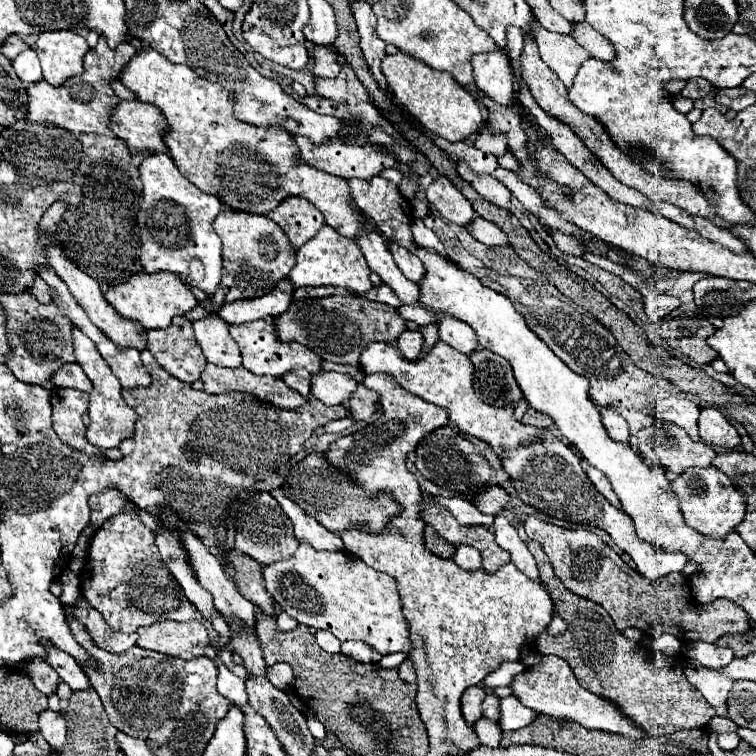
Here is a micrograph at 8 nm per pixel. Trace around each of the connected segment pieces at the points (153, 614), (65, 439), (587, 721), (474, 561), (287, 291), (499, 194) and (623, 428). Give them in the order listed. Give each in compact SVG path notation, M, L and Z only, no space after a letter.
M120 513L112 519L106 519L104 525L94 533L88 557L80 569L80 587L88 603L102 613L104 621L114 631L134 633L138 627L164 619L196 619L206 625L211 643L216 639L212 625L192 607L192 603L188 603L168 567L164 567L164 561L156 551L154 533L148 531L148 527L142 527L140 519L136 519L132 513Z
M52 389L52 427L62 443L72 449L92 455L94 459L104 459L98 447L90 445L84 437L86 425L82 423L82 413L88 409L88 393L78 389Z
M544 655L538 665L532 665L526 671L518 673L510 683L510 689L512 689L512 695L518 697L526 707L542 715L550 715L554 719L564 719L564 721L576 721L586 729L600 729L600 731L624 735L630 739L650 737L632 719L628 719L614 703L598 695L592 695L590 691L580 687L568 663L556 655Z
M458 545L456 553L452 557L452 561L460 567L460 569L468 569L468 571L476 571L482 565L482 557L476 549L466 547L466 545Z
M284 279L268 295L262 295L258 299L244 299L244 301L236 301L236 303L226 303L218 315L230 325L278 317L292 303L292 295L294 295L292 281Z
M458 163L458 173L484 199L492 201L494 205L498 205L502 209L508 209L510 207L510 191L498 179L492 179L492 175L476 175L476 173L472 173L470 167L466 167L466 163Z
M600 407L600 415L602 415L602 423L604 423L608 435L610 435L614 441L628 443L630 433L628 433L628 423L626 423L626 419L624 419L620 413L616 413L616 411L608 409L608 407Z

